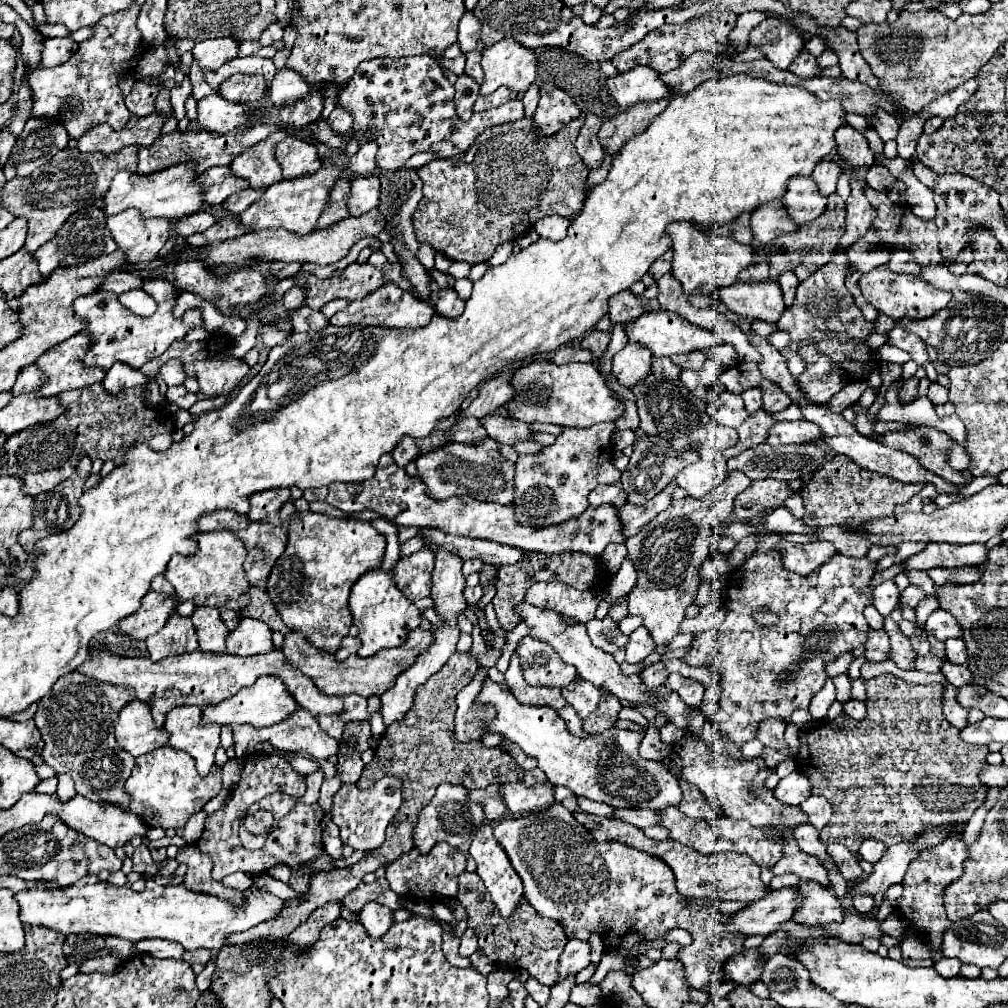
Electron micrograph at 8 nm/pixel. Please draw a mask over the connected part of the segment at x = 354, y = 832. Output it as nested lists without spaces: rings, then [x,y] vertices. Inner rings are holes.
[[[384,776],[374,786],[360,790],[356,784],[342,784],[342,788],[334,796],[332,804],[332,822],[340,828],[340,836],[344,844],[354,850],[376,850],[384,842],[384,832],[392,816],[402,806],[402,780],[396,776]]]

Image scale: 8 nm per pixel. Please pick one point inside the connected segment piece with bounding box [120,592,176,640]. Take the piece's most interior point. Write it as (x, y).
(156, 608)

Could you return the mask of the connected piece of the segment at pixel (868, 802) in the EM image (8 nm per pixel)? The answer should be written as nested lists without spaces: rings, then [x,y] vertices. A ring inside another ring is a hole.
[[[882,674],[878,678],[872,678],[866,682],[866,692],[868,692],[868,712],[862,720],[854,720],[848,718],[846,714],[836,716],[834,720],[822,718],[820,722],[812,722],[808,730],[802,730],[798,734],[800,738],[800,750],[796,756],[796,766],[800,768],[800,772],[808,774],[808,780],[812,784],[812,794],[816,796],[824,796],[834,812],[836,812],[836,832],[820,832],[820,838],[824,842],[848,842],[848,840],[858,840],[868,836],[868,832],[872,832],[872,836],[890,847],[901,842],[910,842],[916,836],[916,830],[926,830],[928,826],[944,826],[944,822],[968,822],[970,816],[974,814],[974,810],[986,800],[986,786],[980,784],[978,774],[988,766],[986,764],[986,754],[988,748],[980,746],[980,744],[968,744],[960,738],[960,730],[956,730],[952,724],[948,724],[948,720],[942,714],[942,696],[944,696],[944,686],[938,682],[936,686],[930,684],[908,684],[892,674]]]

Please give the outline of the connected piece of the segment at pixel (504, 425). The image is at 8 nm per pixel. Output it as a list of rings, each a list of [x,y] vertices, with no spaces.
[[[492,414],[492,418],[482,418],[482,422],[484,422],[484,428],[488,430],[490,438],[494,438],[502,444],[508,444],[508,446],[514,446],[516,442],[526,440],[536,432],[524,422],[516,422],[512,418],[504,418],[498,414]]]

